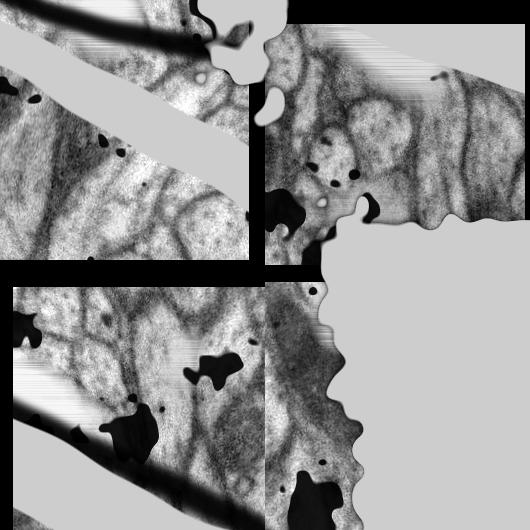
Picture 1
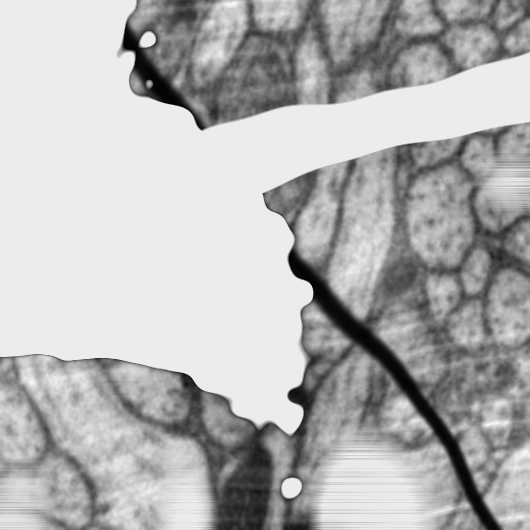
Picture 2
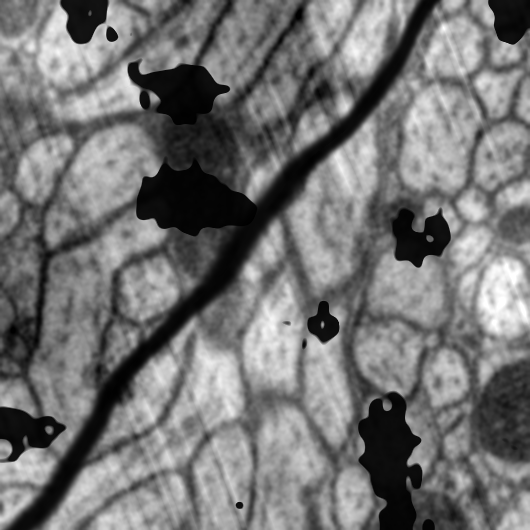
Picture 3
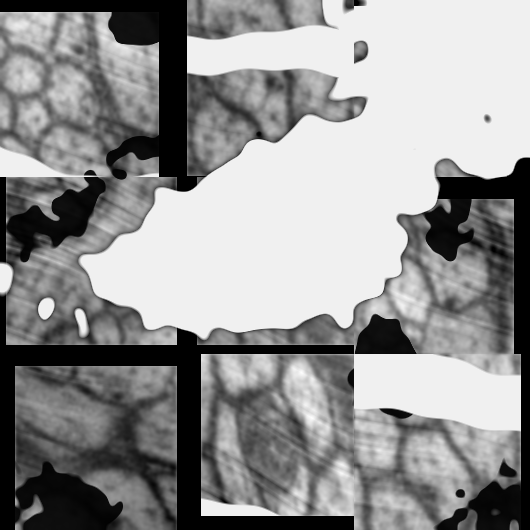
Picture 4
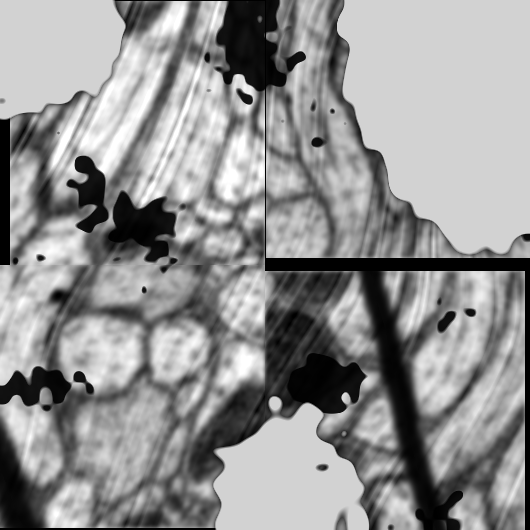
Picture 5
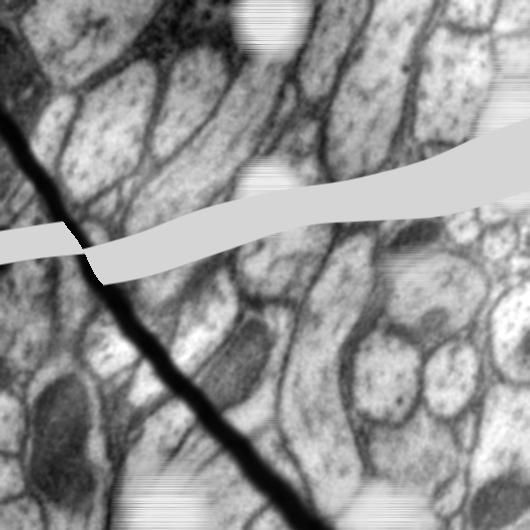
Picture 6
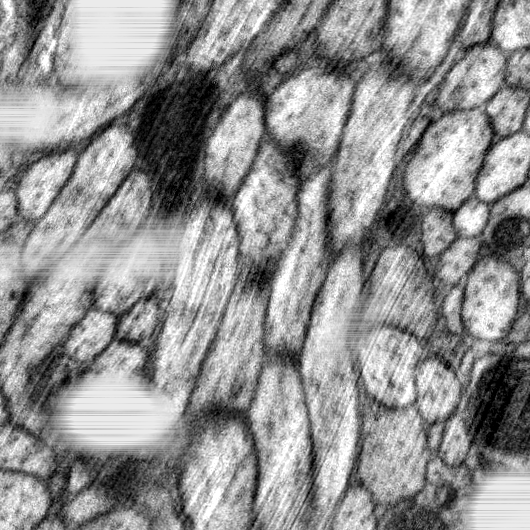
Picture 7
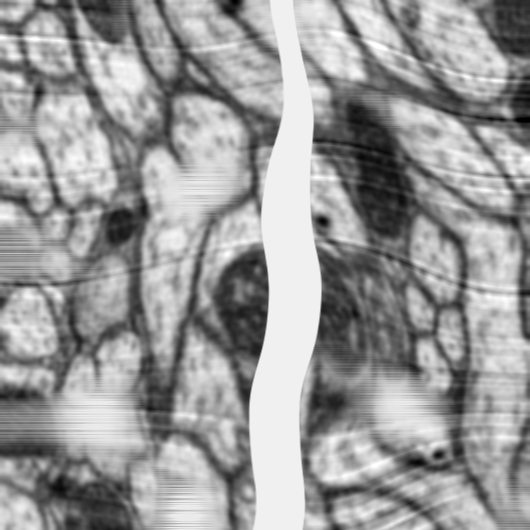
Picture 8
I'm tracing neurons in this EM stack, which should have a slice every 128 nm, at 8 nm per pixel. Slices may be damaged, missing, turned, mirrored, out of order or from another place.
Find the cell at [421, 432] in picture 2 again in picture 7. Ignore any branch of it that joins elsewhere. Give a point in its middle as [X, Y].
[387, 360]

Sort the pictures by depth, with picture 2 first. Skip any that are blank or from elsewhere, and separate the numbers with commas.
2, 4, 1, 7, 3, 8, 5, 6

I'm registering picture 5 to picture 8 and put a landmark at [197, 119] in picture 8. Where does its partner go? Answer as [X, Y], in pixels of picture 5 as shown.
[17, 167]

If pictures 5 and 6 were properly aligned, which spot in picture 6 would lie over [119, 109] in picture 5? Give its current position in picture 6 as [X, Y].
[385, 75]

